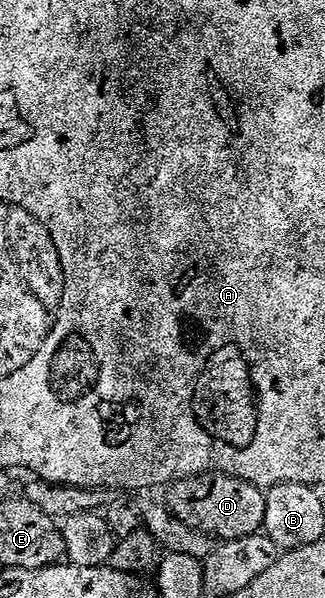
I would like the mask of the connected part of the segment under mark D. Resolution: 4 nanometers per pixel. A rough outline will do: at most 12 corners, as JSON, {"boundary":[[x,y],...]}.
{"boundary":[[223,473],[168,486],[175,519],[218,542],[264,530],[265,493]]}

